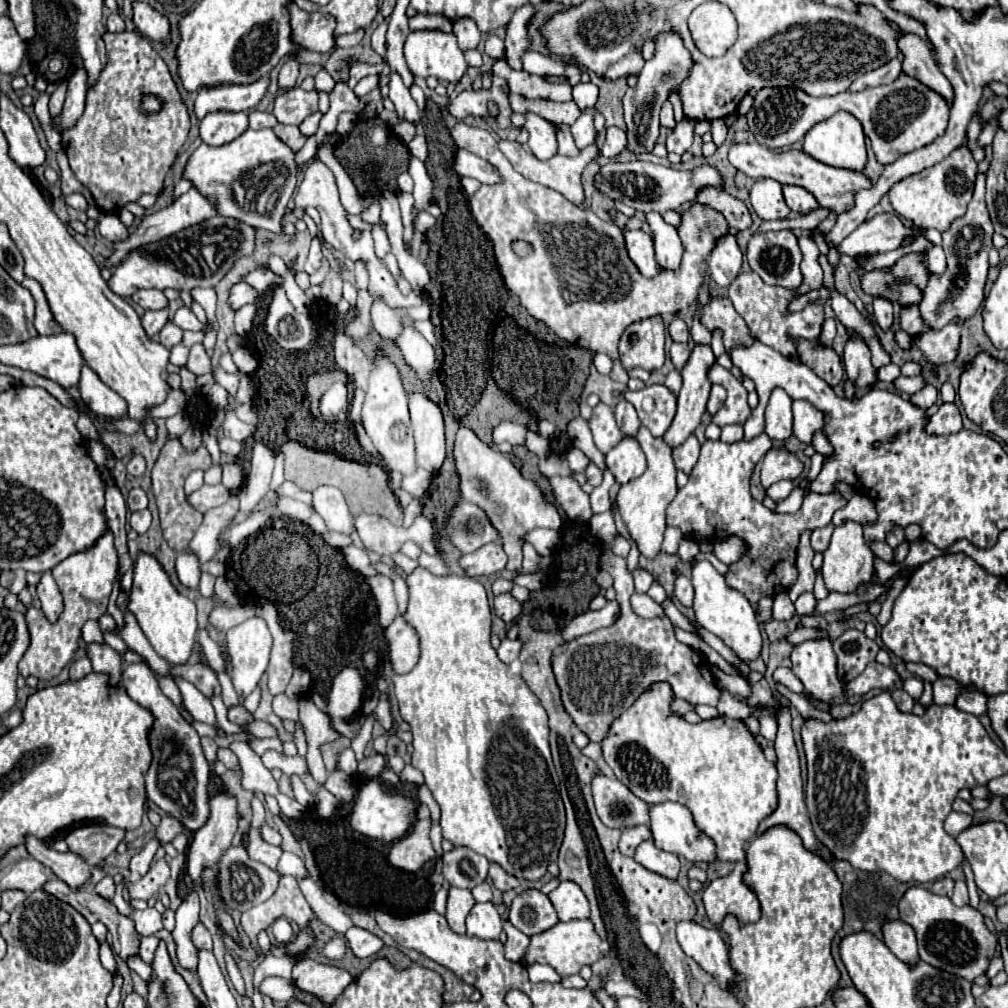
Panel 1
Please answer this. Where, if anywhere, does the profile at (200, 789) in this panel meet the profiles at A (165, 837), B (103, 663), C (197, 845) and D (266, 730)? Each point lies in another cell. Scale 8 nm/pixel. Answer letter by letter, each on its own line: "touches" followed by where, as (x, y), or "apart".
A: touches (178, 820)
B: touches (121, 673)
C: touches (207, 818)
D: apart

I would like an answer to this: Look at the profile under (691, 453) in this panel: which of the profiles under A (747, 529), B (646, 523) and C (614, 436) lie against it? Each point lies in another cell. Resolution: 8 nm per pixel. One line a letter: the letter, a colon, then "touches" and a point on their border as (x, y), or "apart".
A: touches (697, 458)
B: touches (672, 459)
C: apart

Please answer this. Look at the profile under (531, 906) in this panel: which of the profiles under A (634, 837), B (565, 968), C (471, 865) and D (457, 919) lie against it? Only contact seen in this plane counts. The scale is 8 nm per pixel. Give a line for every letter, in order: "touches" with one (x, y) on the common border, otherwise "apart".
A: apart
B: touches (545, 930)
C: apart
D: apart

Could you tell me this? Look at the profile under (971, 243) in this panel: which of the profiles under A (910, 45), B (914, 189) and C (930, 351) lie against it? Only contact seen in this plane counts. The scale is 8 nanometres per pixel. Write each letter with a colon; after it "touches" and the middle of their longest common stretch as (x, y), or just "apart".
A: apart
B: touches (967, 205)
C: touches (947, 324)

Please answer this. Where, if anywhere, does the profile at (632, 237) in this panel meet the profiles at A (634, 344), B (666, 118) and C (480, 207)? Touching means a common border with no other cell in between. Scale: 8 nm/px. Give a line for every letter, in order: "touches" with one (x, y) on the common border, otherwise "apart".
A: apart
B: apart
C: touches (634, 262)

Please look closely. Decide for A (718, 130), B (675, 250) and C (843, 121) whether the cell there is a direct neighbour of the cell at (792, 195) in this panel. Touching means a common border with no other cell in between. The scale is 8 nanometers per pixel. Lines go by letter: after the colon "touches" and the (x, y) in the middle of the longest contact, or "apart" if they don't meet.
A: apart
B: apart
C: apart

